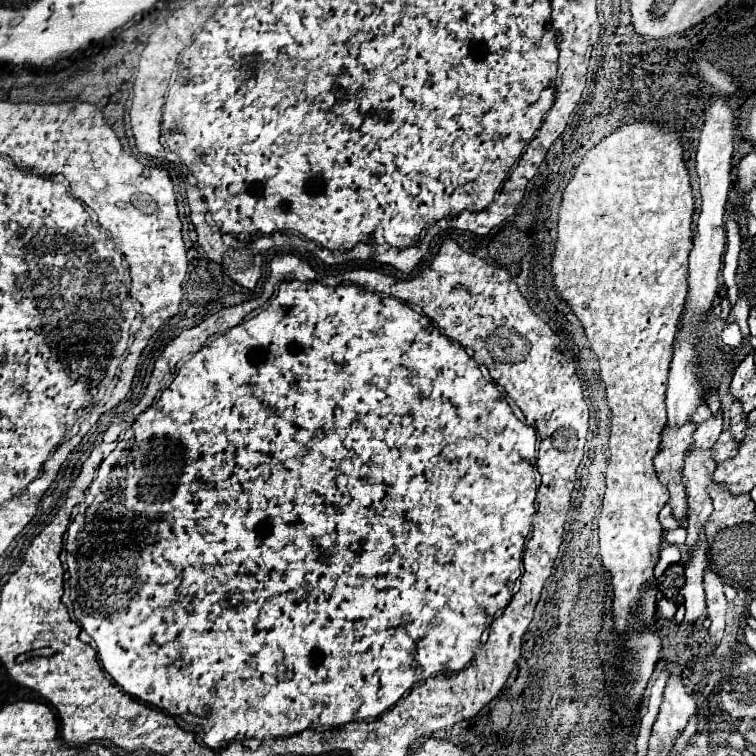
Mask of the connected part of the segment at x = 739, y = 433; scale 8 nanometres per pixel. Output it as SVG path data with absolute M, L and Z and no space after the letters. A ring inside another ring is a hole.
M735 400L735 402L731 404L731 428L733 428L735 440L741 440L741 438L743 438L743 432L745 432L745 428L747 428L747 414L743 412L739 400Z

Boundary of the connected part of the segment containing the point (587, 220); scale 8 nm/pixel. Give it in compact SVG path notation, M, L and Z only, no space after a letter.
M633 122L609 134L585 154L573 180L565 188L557 222L557 248L551 268L553 282L559 296L569 302L571 310L581 320L587 340L599 358L601 378L607 388L607 404L613 414L609 430L611 456L605 468L605 494L597 520L597 538L603 568L611 574L611 614L617 634L625 634L633 620L651 624L657 608L659 588L653 568L659 562L663 542L659 512L667 504L669 492L659 482L653 458L659 452L661 434L667 422L665 388L673 358L673 342L679 330L679 316L687 298L693 204L689 174L677 134L651 122Z

